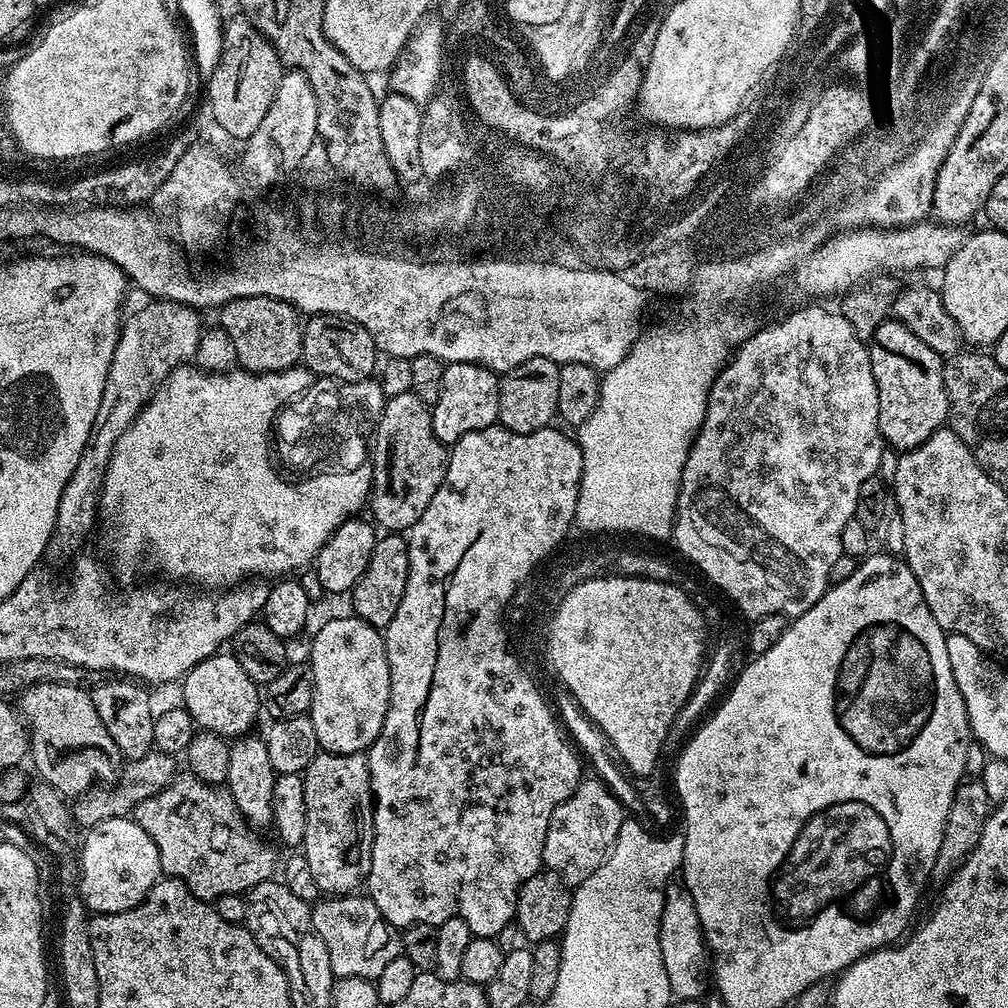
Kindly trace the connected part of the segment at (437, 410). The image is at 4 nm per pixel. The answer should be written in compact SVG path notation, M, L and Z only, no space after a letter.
M449 363L442 374L441 394L436 404L431 405L434 434L445 446L457 444L466 434L483 428L493 427L499 421L498 394L500 393L500 376L480 364Z

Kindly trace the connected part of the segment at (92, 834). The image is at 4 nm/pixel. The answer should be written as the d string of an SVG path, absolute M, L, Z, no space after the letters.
M119 816L106 822L98 822L98 826L87 829L84 840L84 853L78 856L80 867L79 891L82 899L93 913L125 912L144 901L148 891L161 879L160 859L154 842L150 842L150 834L138 826L135 819Z

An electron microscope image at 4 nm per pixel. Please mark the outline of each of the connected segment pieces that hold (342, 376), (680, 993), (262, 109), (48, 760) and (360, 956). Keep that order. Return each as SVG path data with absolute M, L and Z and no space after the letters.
M316 314L309 320L312 321L304 324L300 354L303 367L307 368L313 377L345 382L369 379L377 371L378 349L366 326L347 320L344 316L327 314Z
M678 882L671 883L665 888L663 909L659 918L659 945L673 997L679 1001L701 999L706 986L700 977L700 960L706 954L706 945L693 896Z
M236 14L232 21L223 25L221 56L213 76L206 81L206 104L211 108L214 120L236 142L248 141L270 109L285 73L272 43L243 15Z
M51 680L41 684L31 684L19 693L18 711L27 727L30 741L30 760L36 763L40 771L39 779L54 788L65 798L80 796L88 787L97 782L104 782L107 776L115 777L118 772L116 763L122 757L118 746L106 734L106 726L102 726L102 718L98 718L98 710L94 710L94 702L87 691L80 689L79 683L57 684Z
M336 894L324 898L311 911L313 928L329 951L333 977L353 976L375 980L393 958L402 955L401 933L388 923L372 897L367 894Z

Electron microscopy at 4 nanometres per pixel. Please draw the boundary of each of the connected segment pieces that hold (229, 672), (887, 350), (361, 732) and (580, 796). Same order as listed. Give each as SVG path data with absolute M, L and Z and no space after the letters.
M217 651L215 656L208 656L202 662L188 671L188 675L183 677L184 700L183 707L187 708L192 716L193 724L199 726L203 731L213 732L225 738L240 738L253 731L252 723L262 712L262 692L258 685L251 680L250 675L238 664L235 657L227 651Z
M886 318L878 326L868 344L870 366L874 370L874 382L878 386L878 426L880 439L885 445L893 444L896 450L916 448L930 438L939 428L945 427L948 418L948 395L944 389L944 360L914 334L900 320Z
M357 615L326 624L312 636L310 663L314 674L314 698L310 713L321 749L338 754L367 753L380 737L390 698L390 670L381 629L370 626Z
M581 779L579 786L550 814L543 867L555 872L565 885L578 886L608 861L626 819L620 800L600 780Z

